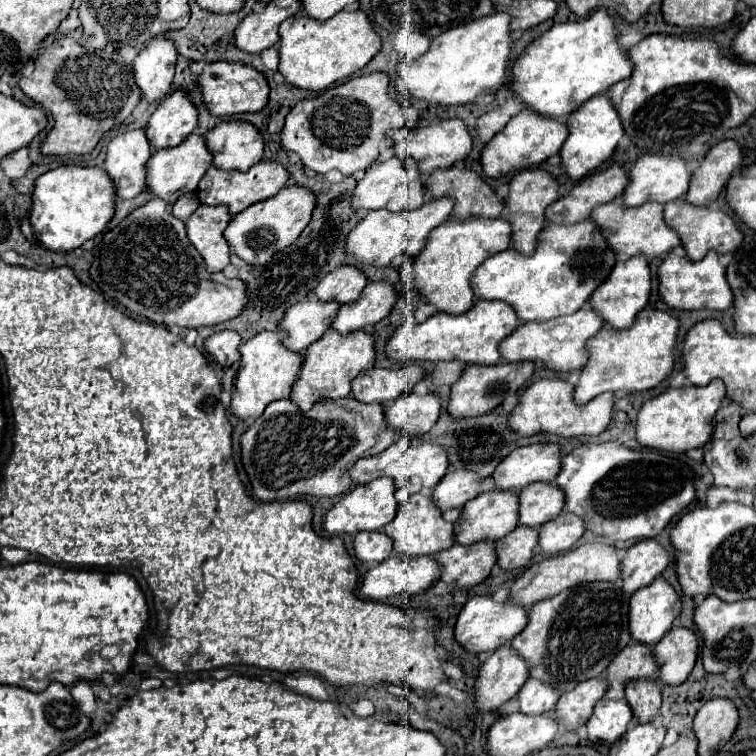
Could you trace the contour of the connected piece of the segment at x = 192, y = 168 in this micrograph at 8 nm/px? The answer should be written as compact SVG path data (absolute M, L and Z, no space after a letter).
M189 134L181 146L173 148L161 148L153 152L149 160L149 190L163 198L167 204L173 204L173 198L179 198L185 192L191 192L197 188L203 174L213 166L213 156L205 146L205 138L199 134Z

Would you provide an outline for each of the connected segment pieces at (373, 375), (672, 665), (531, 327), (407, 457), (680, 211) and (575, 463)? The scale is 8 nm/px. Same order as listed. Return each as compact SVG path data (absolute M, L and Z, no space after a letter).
M417 362L395 368L369 368L351 382L351 392L363 402L389 404L401 394L409 392L419 380L425 378L425 368Z
M675 626L653 648L659 662L659 680L663 684L681 684L687 680L695 666L699 654L699 638L693 630Z
M583 306L571 316L557 316L543 322L525 322L521 324L505 342L501 342L501 356L509 362L517 360L543 360L551 370L571 372L583 368L589 360L587 340L603 328L605 320L591 306Z
M401 436L387 450L375 454L375 456L365 456L361 460L357 460L351 470L349 476L353 478L355 484L367 484L375 478L381 476L389 476L395 480L397 488L415 488L413 492L421 492L421 490L429 490L435 488L439 484L439 480L447 474L447 468L451 466L449 462L449 452L433 442L423 442L423 444L412 445L406 436Z
M677 198L669 204L665 204L665 222L677 230L677 234L681 236L681 242L687 250L687 258L703 258L709 250L717 250L719 254L725 254L725 252L731 252L731 250L737 250L743 242L743 232L741 228L735 224L735 220L715 208L715 206L695 206L695 204L689 204L685 198Z
M603 442L603 444L581 444L581 446L575 446L569 454L563 456L563 466L561 466L561 472L557 476L557 486L565 490L565 496L567 496L567 504L565 504L565 512L573 512L577 516L581 516L585 520L585 526L587 530L599 534L599 536L605 536L605 538L611 538L611 540L643 540L643 538L655 538L669 522L673 516L677 516L681 510L685 510L693 500L695 500L695 470L689 466L689 460L681 460L673 454L667 454L667 452L659 452L659 450L631 450L629 446L621 444L621 442Z

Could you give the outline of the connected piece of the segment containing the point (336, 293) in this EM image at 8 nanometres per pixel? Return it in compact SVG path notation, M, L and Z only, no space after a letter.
M343 264L331 270L315 288L315 294L319 300L337 300L341 304L353 302L361 296L363 288L367 284L365 274L353 266L353 264Z

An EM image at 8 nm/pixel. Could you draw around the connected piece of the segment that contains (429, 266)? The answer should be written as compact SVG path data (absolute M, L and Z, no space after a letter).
M449 218L437 230L433 230L433 234L429 234L425 250L417 256L413 264L415 288L441 312L461 314L469 310L475 300L475 292L471 286L473 272L483 264L485 258L499 254L511 246L511 232L511 224L505 218Z

